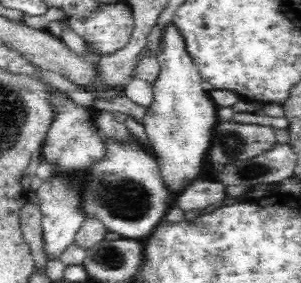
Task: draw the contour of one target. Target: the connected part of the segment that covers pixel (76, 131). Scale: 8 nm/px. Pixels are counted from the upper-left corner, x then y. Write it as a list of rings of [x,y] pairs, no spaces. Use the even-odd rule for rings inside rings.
[[[61,100],[61,112],[53,126],[49,128],[41,147],[42,153],[49,159],[55,159],[61,165],[61,171],[69,171],[73,167],[80,169],[93,159],[102,155],[102,146],[98,140],[97,129],[93,121],[93,110],[81,107],[72,102]]]

